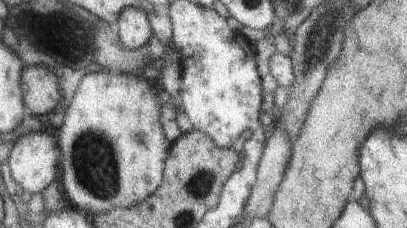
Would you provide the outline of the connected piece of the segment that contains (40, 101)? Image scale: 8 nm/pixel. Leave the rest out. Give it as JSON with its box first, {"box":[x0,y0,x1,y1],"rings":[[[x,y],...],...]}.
{"box":[21,65,63,117],"rings":[[[41,65],[26,66],[21,76],[25,107],[37,117],[53,111],[63,102],[57,75]]]}

